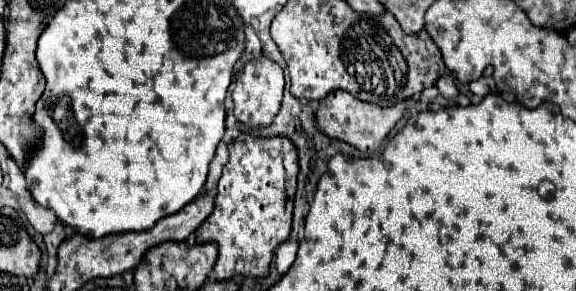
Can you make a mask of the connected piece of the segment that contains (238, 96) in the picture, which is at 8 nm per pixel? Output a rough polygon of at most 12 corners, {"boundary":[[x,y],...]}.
{"boundary":[[267,54],[239,70],[235,118],[269,126],[283,98],[283,68]]}

